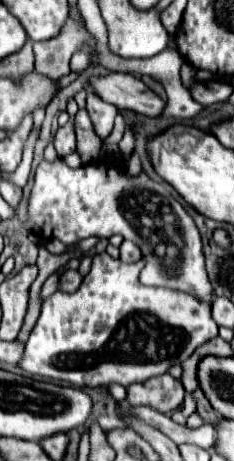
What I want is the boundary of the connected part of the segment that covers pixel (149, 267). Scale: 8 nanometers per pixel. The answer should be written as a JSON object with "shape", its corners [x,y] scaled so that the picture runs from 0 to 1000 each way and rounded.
{"shape":[[[261,343],[226,356],[184,347],[150,377],[150,399],[124,430],[124,503],[209,516],[252,516],[269,529],[321,529],[355,516],[415,512],[457,516],[483,508],[517,508],[526,516],[577,525],[620,564],[620,581],[603,586],[603,612],[628,620],[722,620],[765,633],[799,633],[850,651],[910,655],[910,625],[893,616],[876,590],[876,560],[859,538],[859,512],[825,482],[825,473],[791,460],[791,451],[714,416],[714,408],[679,395],[645,395],[620,373],[585,386],[551,386],[534,369],[491,364],[483,356],[380,356],[363,364],[286,364]]]}

